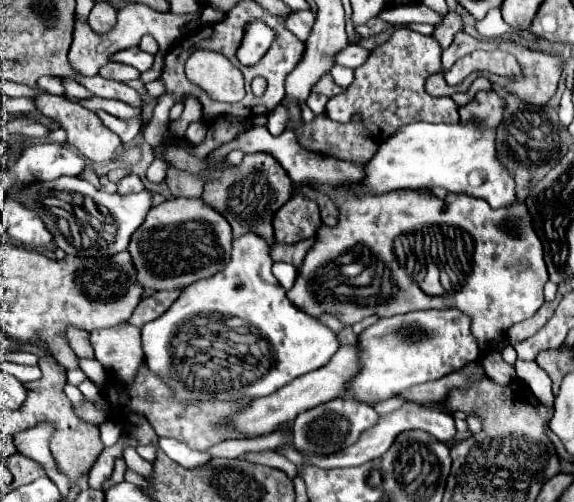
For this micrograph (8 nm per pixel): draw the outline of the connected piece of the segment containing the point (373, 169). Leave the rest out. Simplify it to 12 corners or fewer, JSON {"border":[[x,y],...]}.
{"border":[[410,123],[356,191],[430,189],[510,205],[496,129]]}

